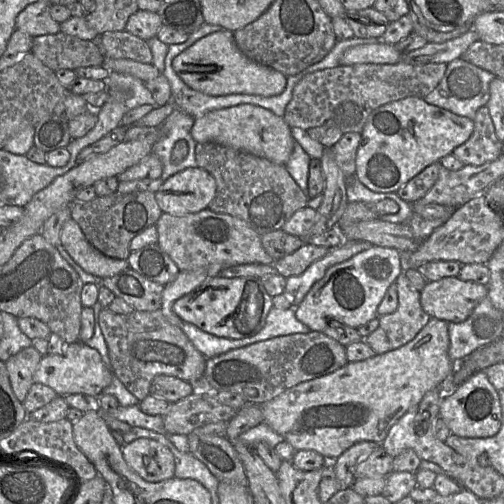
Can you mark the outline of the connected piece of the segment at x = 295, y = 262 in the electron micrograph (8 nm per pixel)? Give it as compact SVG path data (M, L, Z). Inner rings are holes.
M304 243L299 249L274 262L274 267L285 278L301 275L312 263L323 258L330 249Z

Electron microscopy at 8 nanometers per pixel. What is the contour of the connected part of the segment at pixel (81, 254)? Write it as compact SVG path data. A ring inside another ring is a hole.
M72 218L63 224L60 240L70 257L91 275L103 279L130 268L127 260L110 258L93 247Z

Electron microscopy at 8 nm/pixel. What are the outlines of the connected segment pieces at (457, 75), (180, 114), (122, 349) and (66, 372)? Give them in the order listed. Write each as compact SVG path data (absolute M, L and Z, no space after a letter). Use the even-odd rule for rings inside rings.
M458 58L447 64L439 84L423 99L428 104L474 121L478 109L489 101L489 85L495 77L492 73Z
M177 108L158 127L160 139L154 144L152 153L155 154L163 164L160 179L165 181L170 176L186 169L197 167L195 158L195 147L197 142L192 138L191 130L195 118ZM184 140L188 144L186 156L177 164L172 163L172 151L175 144Z
M103 308L99 323L115 375L139 401L150 394L151 382L157 375L174 376L189 383L199 383L202 380L207 359L181 328L165 318L160 309L116 314Z
M80 341L67 345L61 354L44 355L33 376L34 383L52 388L59 396L70 394L99 396L111 381L112 374L102 361L99 352Z

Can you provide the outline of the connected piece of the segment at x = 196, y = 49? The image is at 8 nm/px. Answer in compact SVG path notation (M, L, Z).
M224 30L209 34L180 53L172 62L177 75L193 90L211 96L249 94L271 97L281 94L286 88L287 77L249 59L238 48L233 33Z

